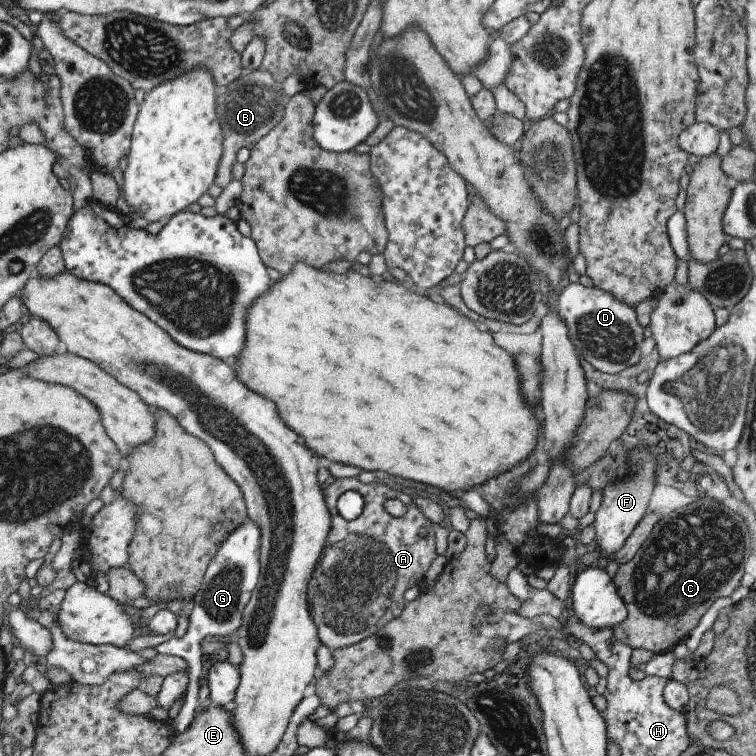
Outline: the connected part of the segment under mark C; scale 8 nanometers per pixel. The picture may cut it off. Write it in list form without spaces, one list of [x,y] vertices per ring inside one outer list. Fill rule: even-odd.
[[[708,496],[660,519],[636,554],[615,574],[627,615],[613,628],[614,638],[631,649],[645,648],[653,653],[672,650],[699,625],[716,598],[730,597],[739,587],[753,538],[735,509]]]

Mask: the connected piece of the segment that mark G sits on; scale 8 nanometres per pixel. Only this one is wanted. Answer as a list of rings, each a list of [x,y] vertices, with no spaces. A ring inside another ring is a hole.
[[[246,520],[227,534],[224,542],[219,546],[215,556],[207,566],[204,578],[201,579],[200,590],[192,596],[195,608],[189,617],[186,634],[182,638],[174,638],[158,643],[157,653],[181,657],[188,664],[188,688],[184,704],[179,714],[173,718],[174,733],[177,737],[184,733],[193,721],[198,701],[198,691],[202,673],[202,645],[204,637],[220,637],[232,634],[239,629],[244,609],[250,600],[252,591],[257,587],[260,578],[261,562],[261,528],[253,520]]]

